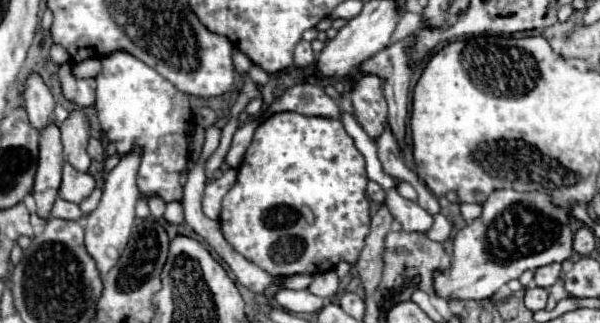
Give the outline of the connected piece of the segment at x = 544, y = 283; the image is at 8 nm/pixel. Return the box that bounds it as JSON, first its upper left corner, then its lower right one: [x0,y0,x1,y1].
[535,263,561,287]

